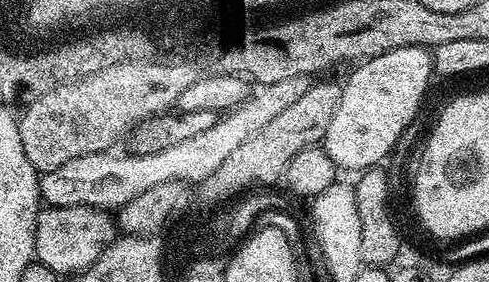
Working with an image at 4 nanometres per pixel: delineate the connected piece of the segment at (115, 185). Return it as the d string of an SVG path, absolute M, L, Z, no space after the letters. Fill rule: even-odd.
M303 75L258 86L238 107L224 112L211 129L203 129L203 133L195 133L195 137L187 137L158 151L113 155L117 153L107 150L87 153L87 157L75 157L75 161L67 161L67 165L59 165L59 169L40 176L42 200L50 207L96 207L112 212L125 207L127 201L139 197L139 193L155 189L155 185L160 183L179 181L186 185L200 184L202 179L211 177L211 173L215 173L215 169L219 169L219 165L223 165L223 161L227 161L239 145L251 141L259 129L267 129L268 123L278 113L283 113L283 109L299 101L309 86L310 80Z

